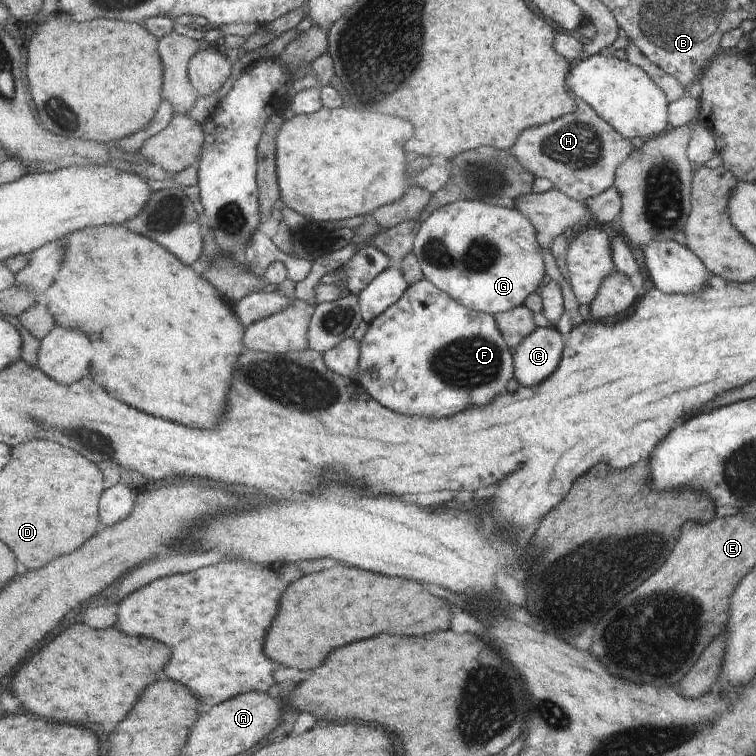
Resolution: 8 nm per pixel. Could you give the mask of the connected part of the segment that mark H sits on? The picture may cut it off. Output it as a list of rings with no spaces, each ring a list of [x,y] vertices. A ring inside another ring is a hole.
[[[579,100],[577,112],[524,130],[510,150],[531,174],[547,178],[553,188],[565,191],[571,198],[585,201],[603,194],[615,184],[621,162],[625,162],[635,148],[630,139],[601,118],[589,103]]]

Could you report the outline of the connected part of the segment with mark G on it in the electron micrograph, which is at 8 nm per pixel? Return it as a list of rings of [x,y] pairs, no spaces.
[[[478,198],[449,203],[436,210],[425,222],[414,242],[414,252],[424,276],[435,286],[452,295],[469,310],[496,315],[523,306],[531,294],[541,290],[546,273],[543,247],[536,226],[516,208],[495,206]]]

